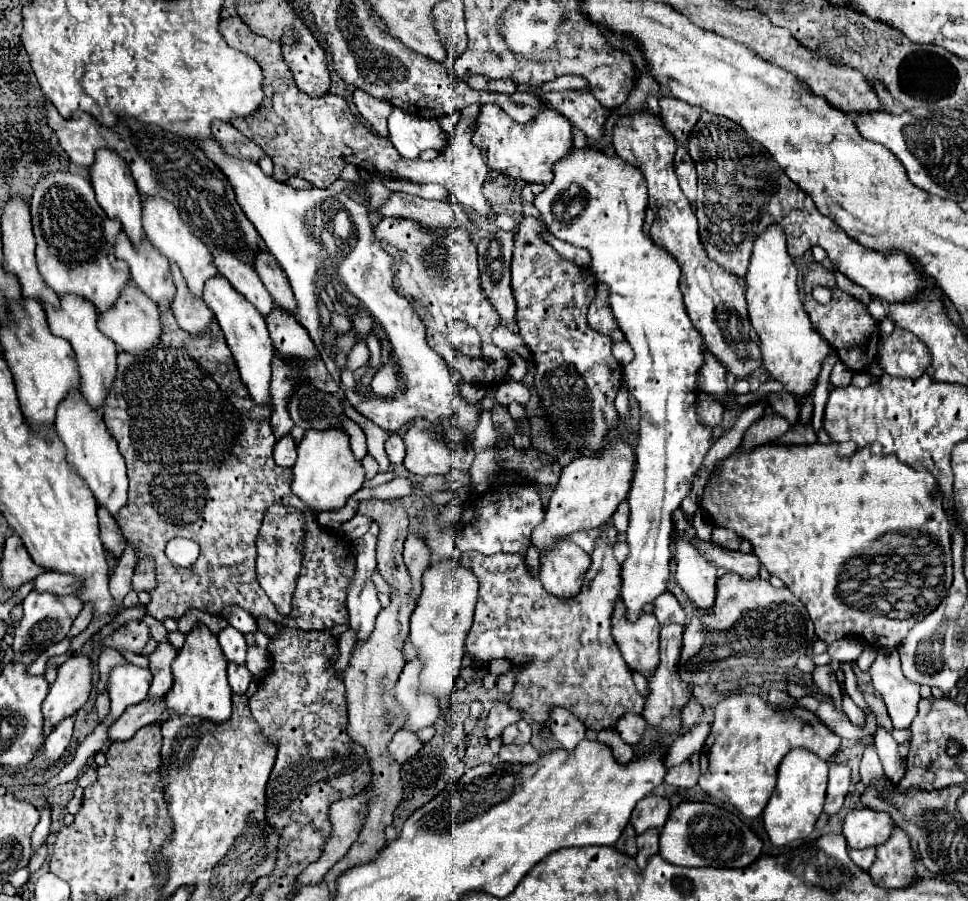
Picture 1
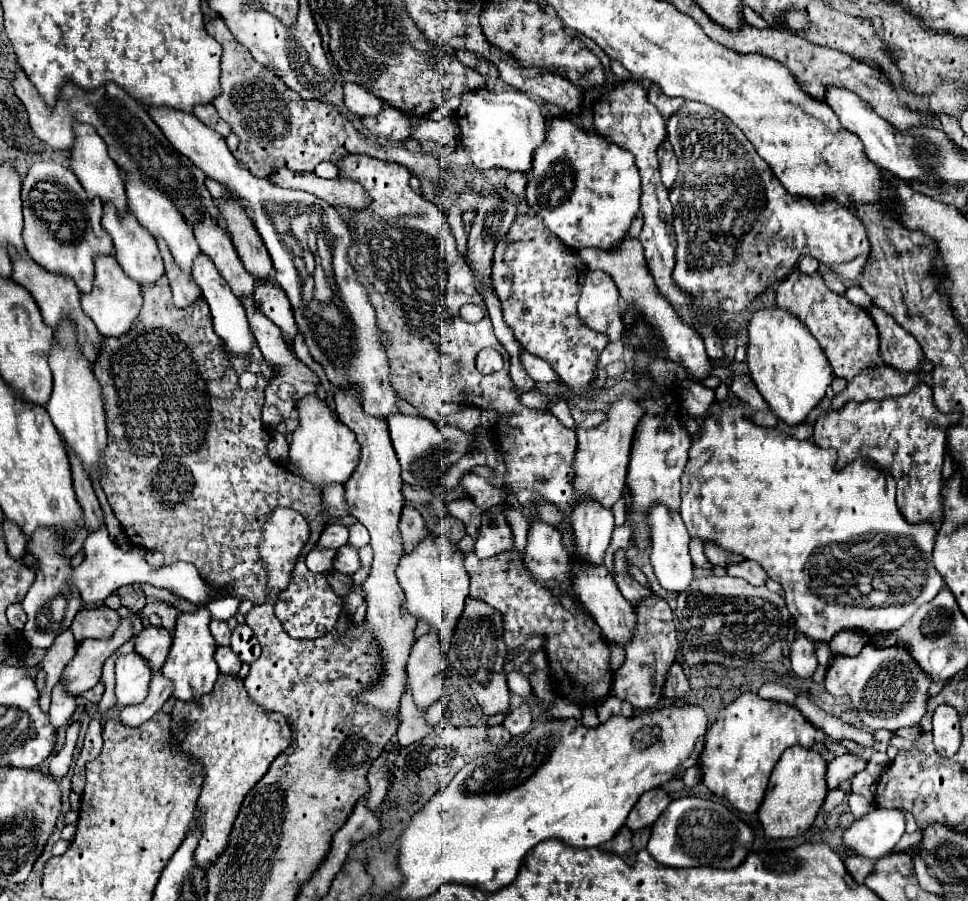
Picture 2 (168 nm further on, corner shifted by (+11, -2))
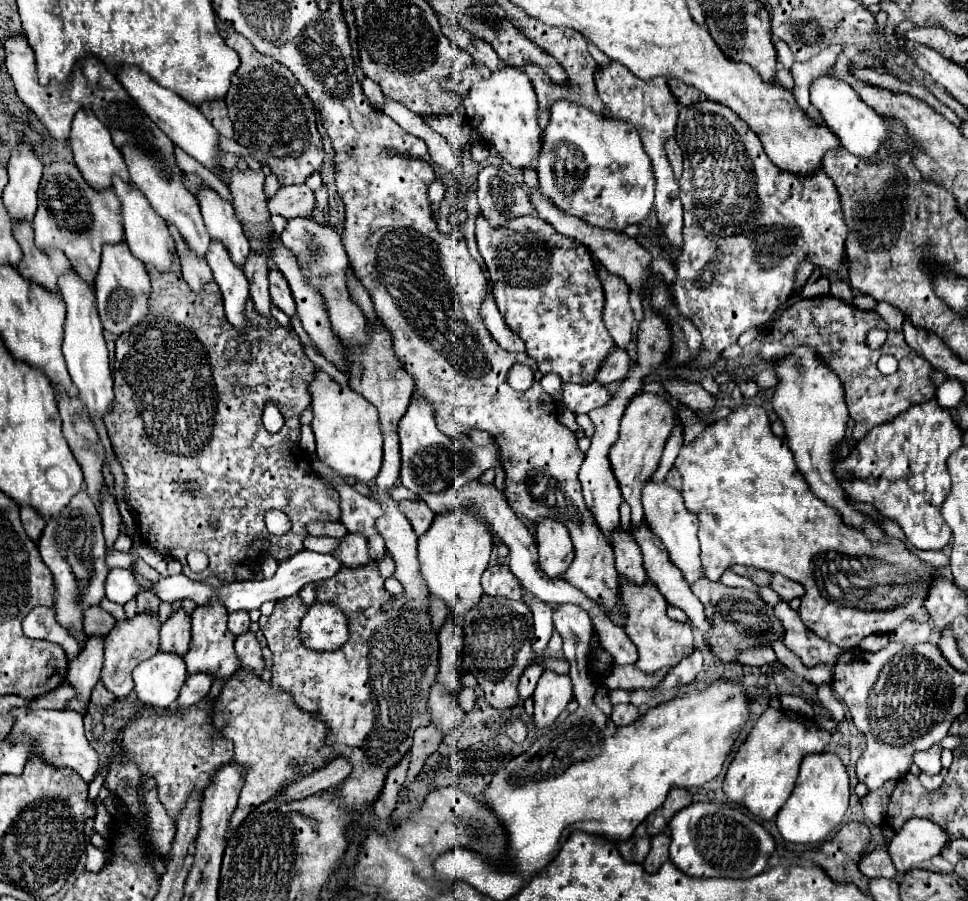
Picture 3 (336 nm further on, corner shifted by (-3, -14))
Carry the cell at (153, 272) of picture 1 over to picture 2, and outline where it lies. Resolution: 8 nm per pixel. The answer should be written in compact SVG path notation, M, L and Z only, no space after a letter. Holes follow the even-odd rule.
M104 208L102 228L110 234L116 248L116 260L126 272L126 276L140 284L156 284L164 276L164 264L156 240L134 220L134 216L130 216L130 212L126 212L126 220L118 220L118 212L114 212L114 208Z

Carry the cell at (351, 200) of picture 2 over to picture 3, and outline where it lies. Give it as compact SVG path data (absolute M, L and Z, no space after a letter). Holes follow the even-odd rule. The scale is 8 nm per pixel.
M306 184L282 186L272 198L268 198L270 214L280 214L286 220L296 216L310 216L316 208L314 192Z

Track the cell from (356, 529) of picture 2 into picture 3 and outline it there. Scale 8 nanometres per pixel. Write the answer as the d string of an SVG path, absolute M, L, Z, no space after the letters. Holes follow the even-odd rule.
M340 484L336 490L340 494L340 522L348 528L348 532L360 532L366 538L376 534L374 522L380 514L384 514L380 504L376 504L370 496L358 494L348 484Z

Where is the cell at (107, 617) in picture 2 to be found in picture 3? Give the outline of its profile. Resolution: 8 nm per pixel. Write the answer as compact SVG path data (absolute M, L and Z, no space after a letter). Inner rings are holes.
M90 606L84 610L84 632L88 636L92 634L102 634L106 636L110 632L110 628L114 628L116 620L104 612L100 606Z

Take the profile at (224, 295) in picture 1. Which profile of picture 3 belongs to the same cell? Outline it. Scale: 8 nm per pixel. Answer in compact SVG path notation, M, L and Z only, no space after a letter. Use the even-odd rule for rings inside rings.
M220 240L210 242L206 260L214 272L214 280L222 290L226 316L236 326L236 330L242 332L246 328L244 304L248 300L248 280L244 270L232 262L226 246Z

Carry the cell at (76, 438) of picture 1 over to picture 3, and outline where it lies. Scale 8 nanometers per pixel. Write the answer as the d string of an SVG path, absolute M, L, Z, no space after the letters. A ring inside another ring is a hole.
M68 270L58 280L60 294L68 306L66 312L66 324L64 324L64 344L62 352L66 358L66 366L70 372L72 382L80 390L80 400L86 404L92 416L104 416L114 400L112 394L112 372L110 372L110 360L108 360L108 348L106 340L102 336L102 322L96 310L96 290L86 280L80 280L80 276L74 270Z

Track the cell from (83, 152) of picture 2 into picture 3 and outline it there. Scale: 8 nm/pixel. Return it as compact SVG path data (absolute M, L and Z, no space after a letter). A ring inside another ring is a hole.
M80 108L76 112L76 116L72 120L72 132L70 132L68 144L72 148L76 166L80 168L84 180L92 188L104 190L104 188L112 186L112 176L120 176L124 182L130 182L122 152L112 144L112 138L108 136L108 128L104 128L104 124L100 124L100 120L94 116L94 112L90 108Z

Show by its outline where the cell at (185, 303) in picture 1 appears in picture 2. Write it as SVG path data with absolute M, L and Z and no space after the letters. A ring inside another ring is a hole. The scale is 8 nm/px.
M158 244L164 266L166 266L166 276L170 280L170 288L172 288L172 296L174 296L174 306L176 308L186 308L190 304L194 304L200 296L198 286L192 282L190 276L182 276L182 270L174 264L170 250L166 248L166 244Z

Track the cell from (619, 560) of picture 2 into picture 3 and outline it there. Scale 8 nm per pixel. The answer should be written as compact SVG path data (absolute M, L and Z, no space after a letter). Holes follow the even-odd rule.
M620 528L612 536L612 548L616 558L616 570L624 576L628 576L632 582L646 582L646 572L642 568L642 552L634 544L632 536Z

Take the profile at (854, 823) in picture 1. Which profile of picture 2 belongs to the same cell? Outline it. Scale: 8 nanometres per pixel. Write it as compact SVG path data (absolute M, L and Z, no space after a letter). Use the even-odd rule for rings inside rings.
M876 808L858 818L842 836L844 848L856 856L878 860L886 856L904 834L904 814L898 810Z

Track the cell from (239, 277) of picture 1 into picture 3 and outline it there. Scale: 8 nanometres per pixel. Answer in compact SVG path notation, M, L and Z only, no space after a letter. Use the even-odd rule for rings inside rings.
M204 184L204 190L196 194L200 208L202 208L202 218L204 224L214 240L222 240L224 246L228 248L234 264L242 266L244 260L250 254L250 242L248 236L242 230L240 220L236 218L232 202L220 198L210 186Z

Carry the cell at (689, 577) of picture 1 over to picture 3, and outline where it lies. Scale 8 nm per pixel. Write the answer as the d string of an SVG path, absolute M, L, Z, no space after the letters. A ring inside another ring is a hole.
M648 478L642 484L642 504L644 504L644 520L652 526L656 536L660 536L660 540L664 542L666 550L670 552L670 560L684 572L684 578L688 580L688 584L696 582L700 578L700 574L704 574L702 564L700 564L698 518L694 512L690 512L684 506L684 498L682 498L680 490L670 486L666 480L654 482L652 478Z

